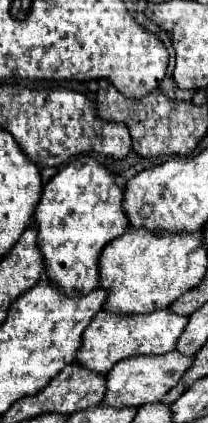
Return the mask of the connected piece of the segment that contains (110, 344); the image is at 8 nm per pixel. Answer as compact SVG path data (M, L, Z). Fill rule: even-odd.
M160 308L150 314L114 314L100 310L82 334L82 348L76 360L100 374L106 374L116 362L136 354L166 354L176 348L180 334L188 324L188 316L178 316L170 308Z

